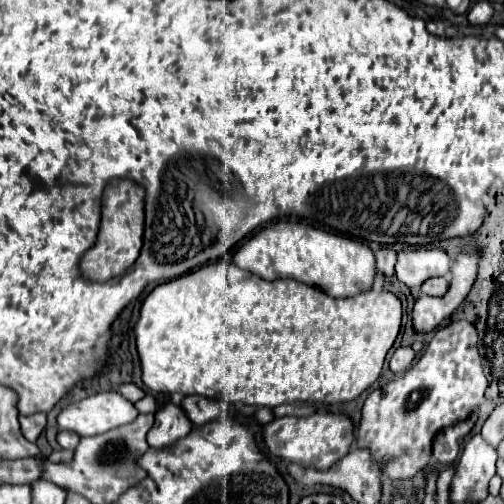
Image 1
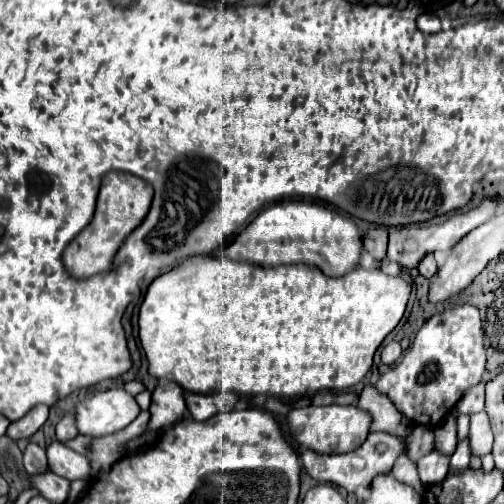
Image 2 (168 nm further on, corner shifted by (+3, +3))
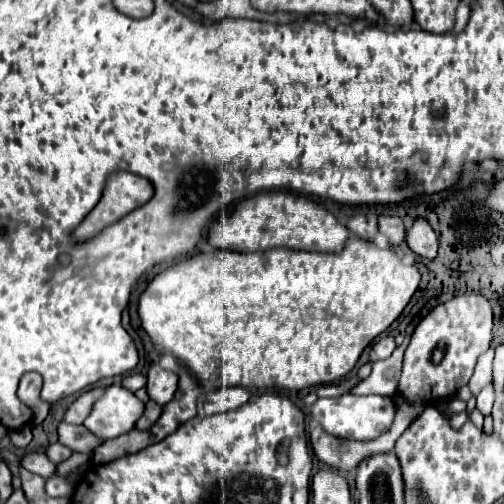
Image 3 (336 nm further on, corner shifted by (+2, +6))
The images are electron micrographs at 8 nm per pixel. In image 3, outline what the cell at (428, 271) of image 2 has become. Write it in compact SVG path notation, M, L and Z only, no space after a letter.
M415 217L407 229L407 245L421 257L433 259L437 255L437 235L423 217Z

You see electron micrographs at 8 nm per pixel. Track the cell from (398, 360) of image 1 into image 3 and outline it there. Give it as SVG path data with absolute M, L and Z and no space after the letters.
M381 337L373 347L371 347L371 353L369 353L369 359L371 363L379 361L379 359L387 359L395 349L395 339L393 337Z

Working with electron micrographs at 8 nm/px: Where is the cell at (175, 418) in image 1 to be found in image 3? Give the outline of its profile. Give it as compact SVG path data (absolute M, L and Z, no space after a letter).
M157 363L151 365L147 371L147 385L145 385L147 393L159 405L167 405L173 399L173 393L177 391L177 383L179 383L177 373L163 369Z

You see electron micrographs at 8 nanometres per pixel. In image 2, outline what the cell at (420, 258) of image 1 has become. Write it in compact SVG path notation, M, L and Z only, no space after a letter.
M482 200L478 208L474 210L466 210L466 212L458 212L454 216L448 218L448 222L440 224L440 226L408 226L408 228L390 228L388 234L390 234L390 244L388 244L388 260L394 260L398 262L400 266L412 270L412 268L418 268L420 260L428 254L434 254L442 248L452 248L460 238L464 238L470 230L474 230L476 226L484 224L498 208L498 200Z

